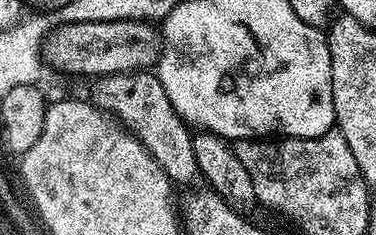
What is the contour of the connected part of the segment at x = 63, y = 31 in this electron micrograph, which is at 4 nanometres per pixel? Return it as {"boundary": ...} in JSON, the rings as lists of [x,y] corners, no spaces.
{"boundary":[[[82,21],[76,23],[64,23],[52,30],[41,45],[41,58],[43,63],[60,72],[68,74],[94,74],[96,78],[108,74],[125,74],[144,72],[159,63],[160,52],[163,49],[163,37],[161,31],[149,21]]]}

